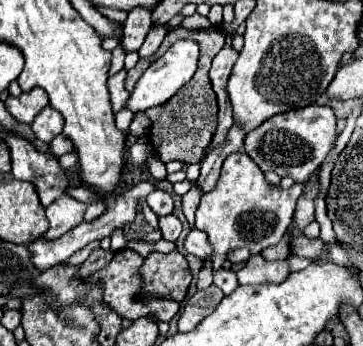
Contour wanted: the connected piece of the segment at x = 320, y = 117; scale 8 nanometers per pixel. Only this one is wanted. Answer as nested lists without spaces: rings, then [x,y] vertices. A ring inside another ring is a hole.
[[[309,104],[305,108],[289,110],[263,122],[259,128],[245,136],[245,152],[263,172],[273,170],[281,178],[291,176],[295,182],[303,184],[325,162],[337,136],[339,132],[335,112],[329,106]]]

